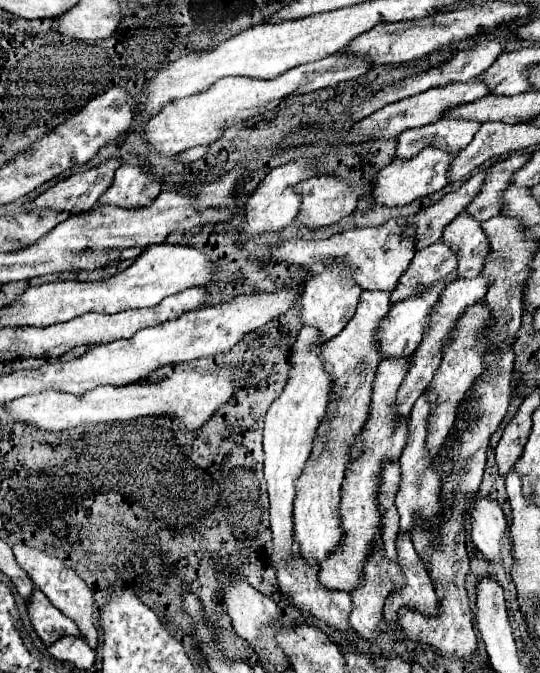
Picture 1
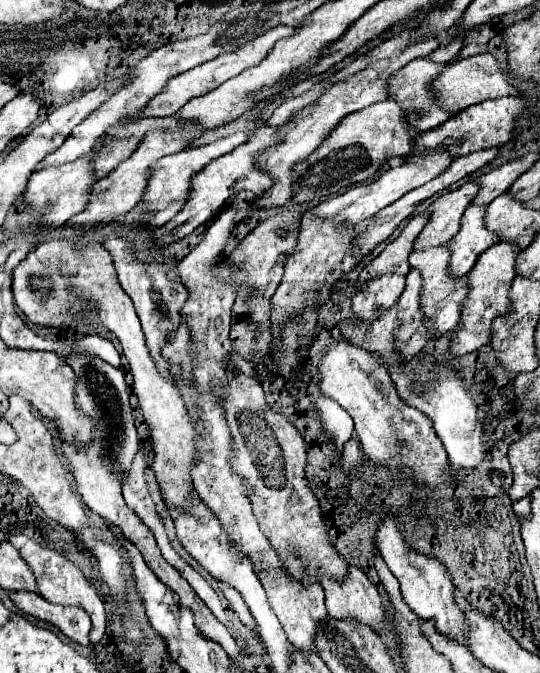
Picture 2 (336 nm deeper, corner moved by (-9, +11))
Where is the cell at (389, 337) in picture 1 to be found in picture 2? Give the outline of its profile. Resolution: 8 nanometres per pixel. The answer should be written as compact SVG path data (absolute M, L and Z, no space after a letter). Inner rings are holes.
M320 395L316 401L314 401L314 407L322 419L322 427L324 431L332 437L334 445L338 451L342 451L344 443L352 437L354 433L354 423L352 423L352 417L332 399Z

